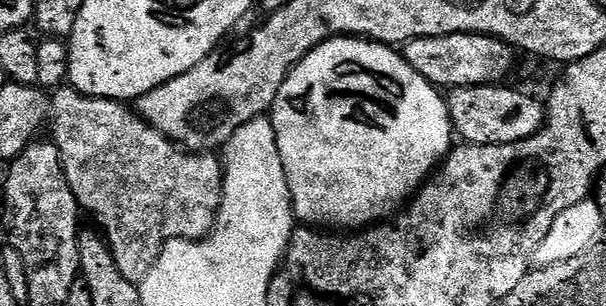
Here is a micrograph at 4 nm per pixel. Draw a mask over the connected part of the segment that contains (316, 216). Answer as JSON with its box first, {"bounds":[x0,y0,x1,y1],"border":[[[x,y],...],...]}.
{"bounds":[271,35,455,230],"border":[[[334,35],[332,40],[324,40],[319,47],[311,50],[311,54],[303,57],[286,74],[283,86],[279,86],[271,119],[279,146],[279,158],[283,162],[287,186],[293,199],[293,215],[302,225],[320,226],[325,230],[360,230],[392,217],[429,179],[455,144],[453,119],[449,117],[446,97],[431,82],[427,82],[427,78],[420,76],[396,47],[355,36]]]}

